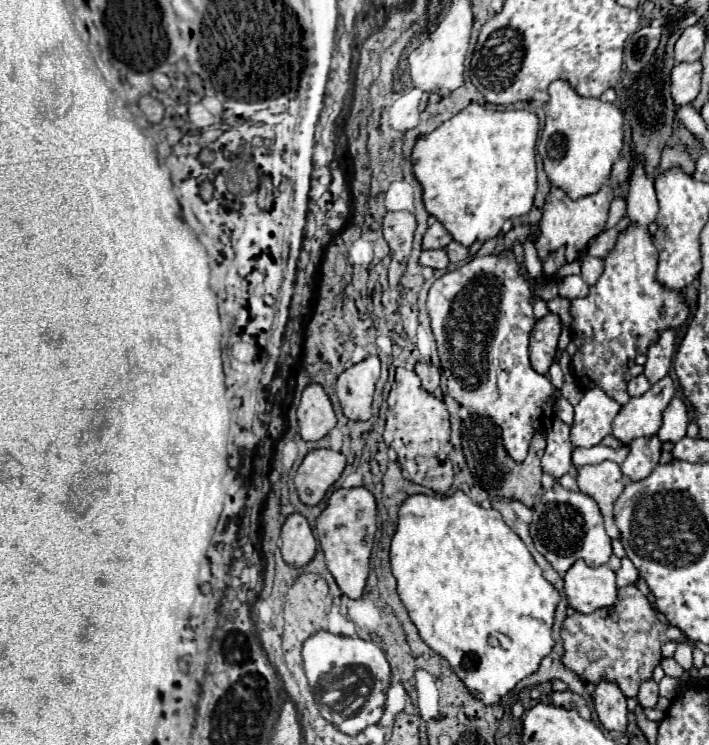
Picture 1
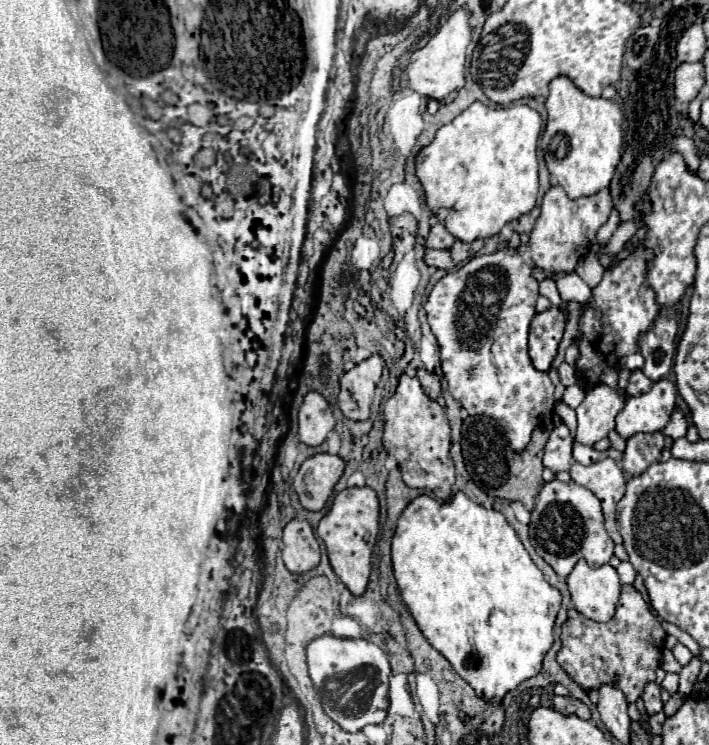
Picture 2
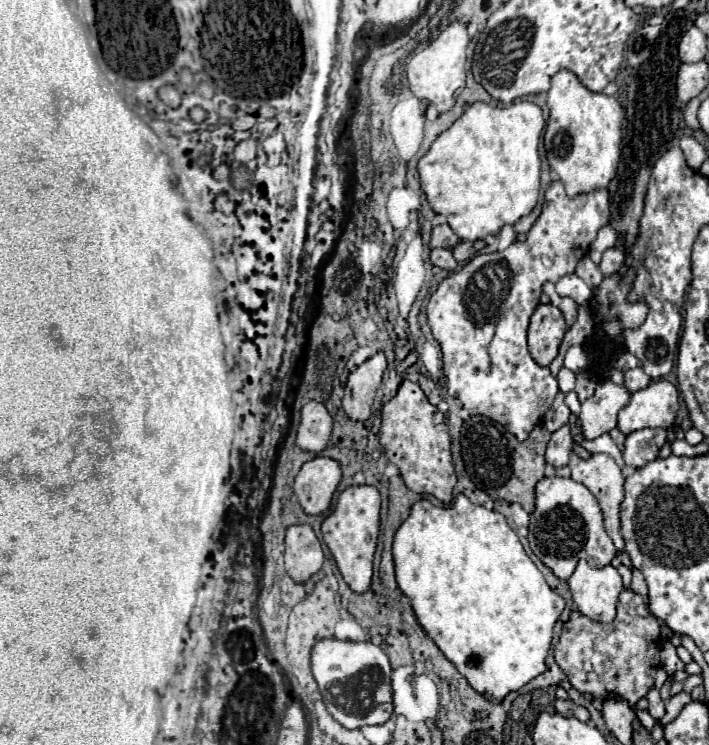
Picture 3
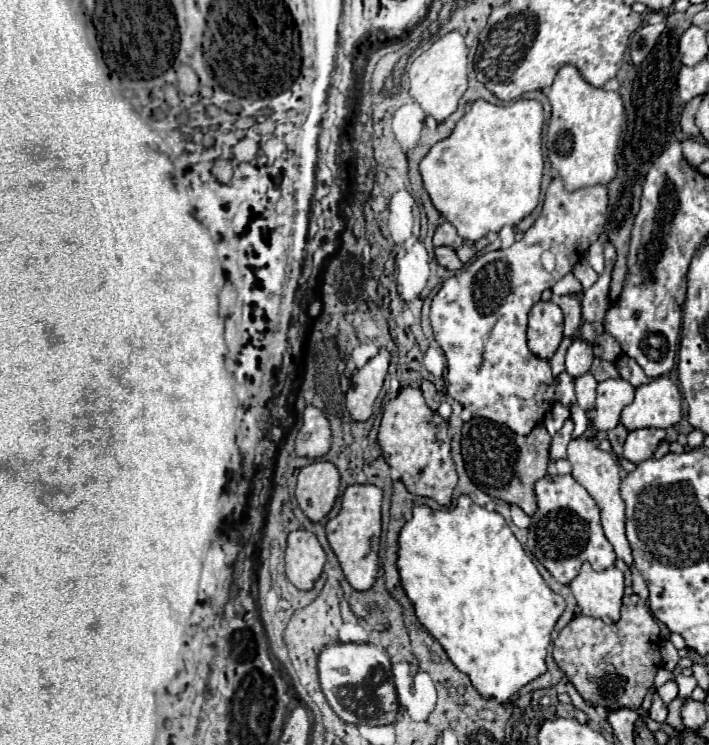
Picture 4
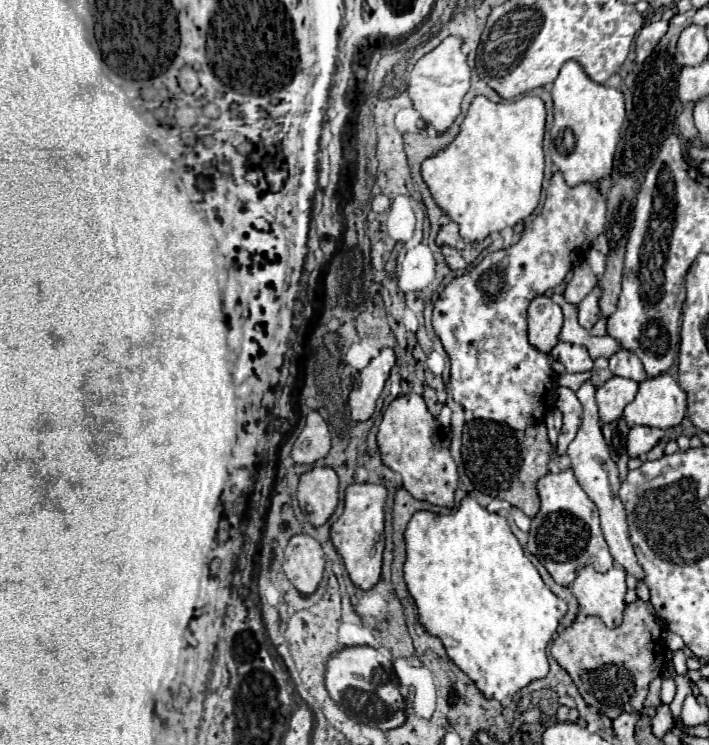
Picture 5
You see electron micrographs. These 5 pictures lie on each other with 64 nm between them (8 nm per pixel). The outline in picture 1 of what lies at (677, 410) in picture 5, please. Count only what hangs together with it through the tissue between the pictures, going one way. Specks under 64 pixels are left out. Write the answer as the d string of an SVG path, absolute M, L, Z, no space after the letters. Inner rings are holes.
M664 376L644 396L630 398L612 422L612 436L624 444L630 444L640 436L654 436L662 426L662 410L670 404L672 396L674 380Z

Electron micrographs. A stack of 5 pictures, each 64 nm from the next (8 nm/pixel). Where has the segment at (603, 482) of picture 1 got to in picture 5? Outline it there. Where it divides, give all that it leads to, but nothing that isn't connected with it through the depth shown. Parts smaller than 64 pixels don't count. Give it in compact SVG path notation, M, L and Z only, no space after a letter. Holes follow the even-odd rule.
M586 380L578 390L576 396L582 404L582 424L580 430L576 434L576 438L572 440L572 444L568 446L568 456L572 460L572 472L578 480L578 484L582 486L582 490L590 496L590 500L598 506L600 512L600 524L602 524L602 532L604 538L610 546L610 554L614 556L614 560L630 574L636 576L636 580L644 578L644 572L640 568L640 564L636 562L636 554L634 548L630 544L630 534L628 534L628 524L626 524L626 512L624 512L624 504L618 498L618 490L620 490L620 478L618 478L618 468L614 464L614 460L610 458L610 448L604 442L602 430L600 430L600 422L598 422L598 412L596 412L596 400L594 400L594 384L592 380Z

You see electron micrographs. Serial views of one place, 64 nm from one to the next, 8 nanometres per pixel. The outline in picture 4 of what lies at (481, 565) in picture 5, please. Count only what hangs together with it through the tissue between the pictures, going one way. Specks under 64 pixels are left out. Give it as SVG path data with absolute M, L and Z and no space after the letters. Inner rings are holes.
M460 496L452 510L414 506L412 518L398 536L398 572L418 620L440 642L452 664L470 678L480 696L504 704L522 686L546 672L544 658L550 646L550 634L566 602L548 588L498 512L488 512L468 496Z

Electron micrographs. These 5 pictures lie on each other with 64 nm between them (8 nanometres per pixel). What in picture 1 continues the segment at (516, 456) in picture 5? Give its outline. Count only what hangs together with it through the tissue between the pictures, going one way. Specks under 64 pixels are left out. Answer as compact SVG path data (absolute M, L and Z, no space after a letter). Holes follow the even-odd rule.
M468 416L462 422L462 448L464 448L464 456L468 462L468 468L472 472L472 476L476 478L476 482L490 494L490 496L500 496L500 498L514 498L524 502L526 506L532 508L532 504L538 498L538 490L540 486L540 478L542 478L542 468L540 468L540 458L544 454L544 446L546 440L540 432L534 434L532 442L530 442L530 452L528 458L522 464L516 464L504 450L502 446L502 436L500 436L500 428L494 424L494 420L490 420L488 416Z

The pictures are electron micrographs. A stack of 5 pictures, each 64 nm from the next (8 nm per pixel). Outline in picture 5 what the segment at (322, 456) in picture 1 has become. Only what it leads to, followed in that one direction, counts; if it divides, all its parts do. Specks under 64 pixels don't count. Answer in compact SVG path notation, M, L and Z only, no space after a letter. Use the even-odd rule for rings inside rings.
M314 466L300 476L298 504L312 526L322 526L338 506L338 476L330 466Z

